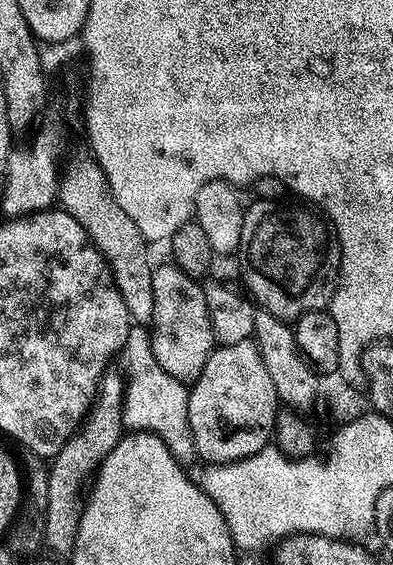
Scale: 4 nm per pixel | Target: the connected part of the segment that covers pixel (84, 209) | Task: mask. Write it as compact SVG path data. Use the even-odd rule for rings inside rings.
M95 163L74 166L68 177L65 176L59 184L58 205L71 217L78 219L78 223L82 223L86 235L106 259L118 287L118 295L122 295L122 303L126 303L129 317L137 325L151 326L154 319L154 260L148 254L150 243L142 231L138 231L134 219L130 219L130 215L118 207L102 167Z

